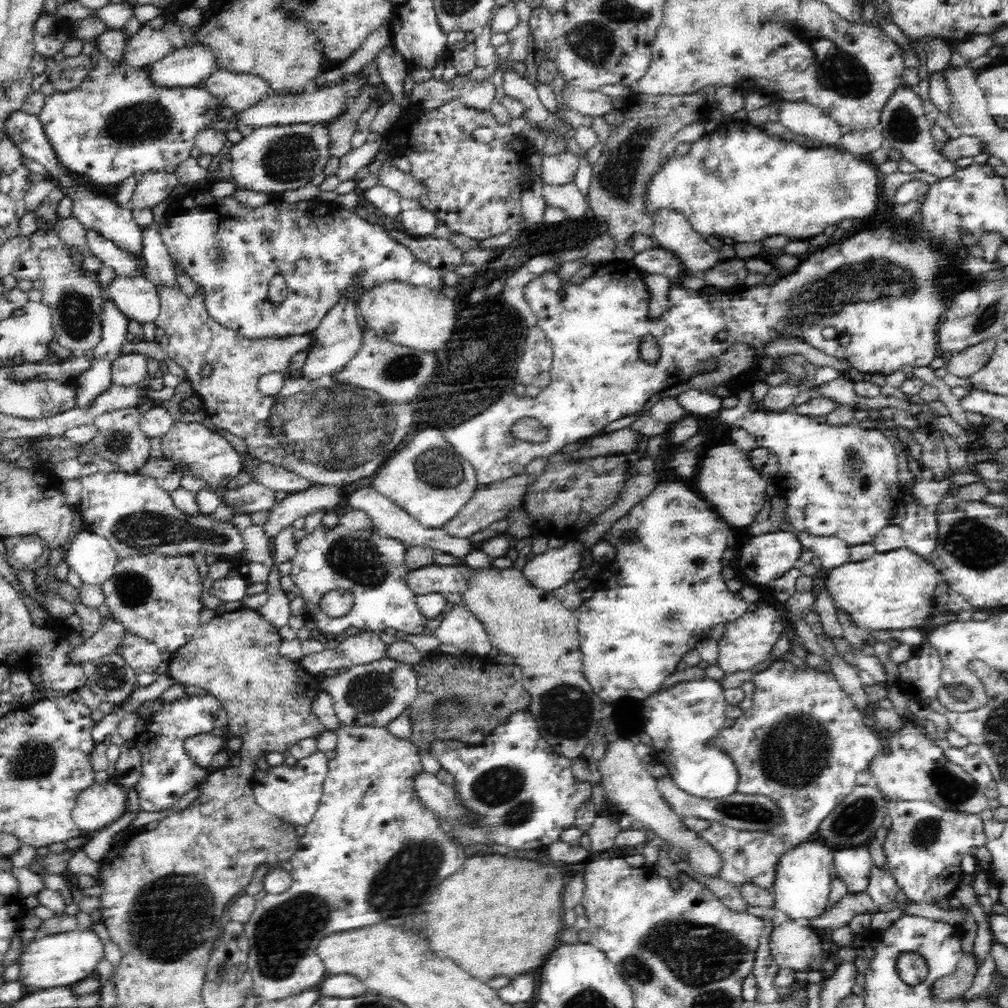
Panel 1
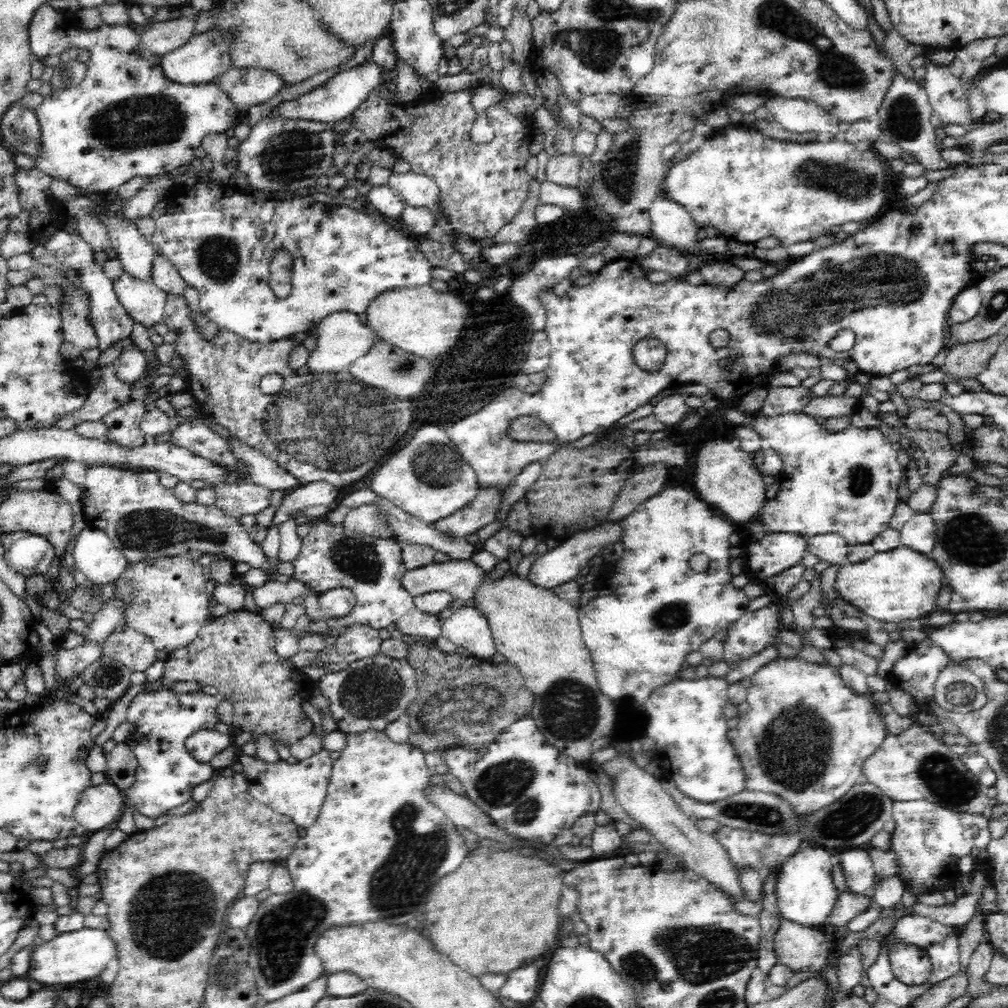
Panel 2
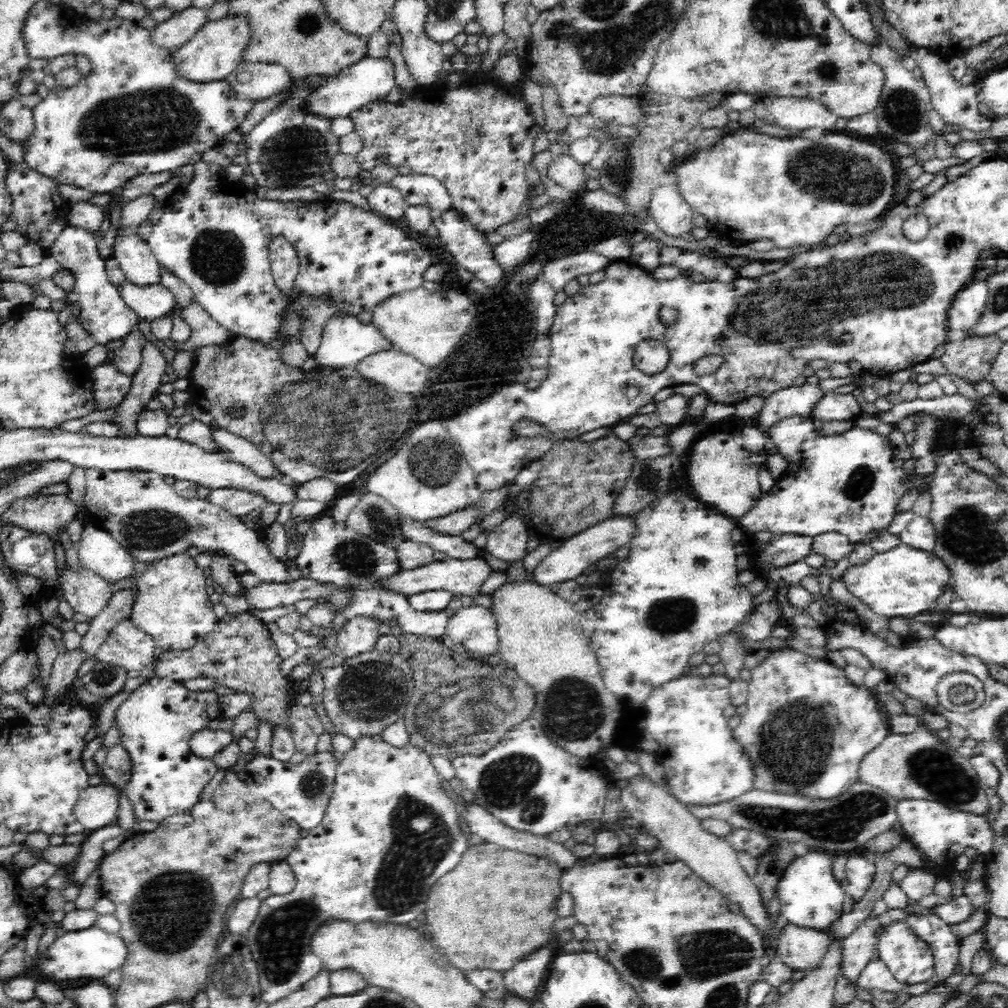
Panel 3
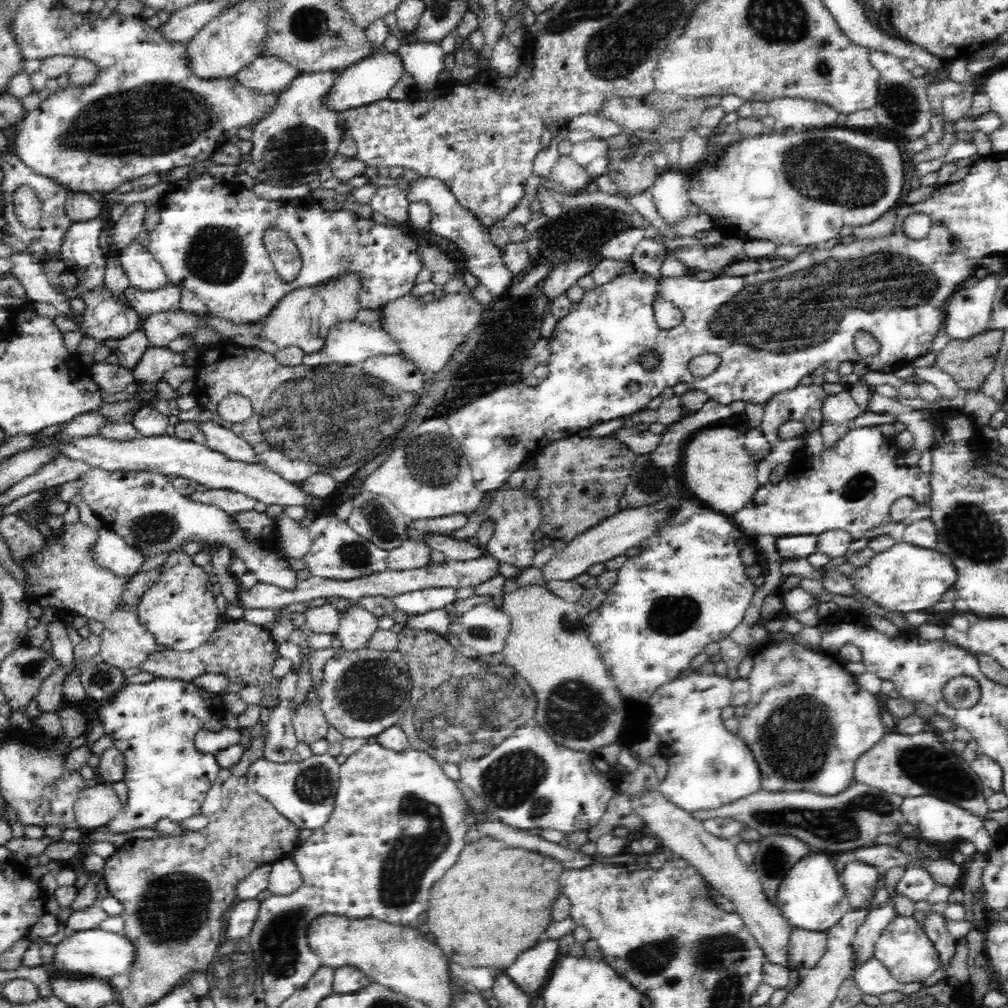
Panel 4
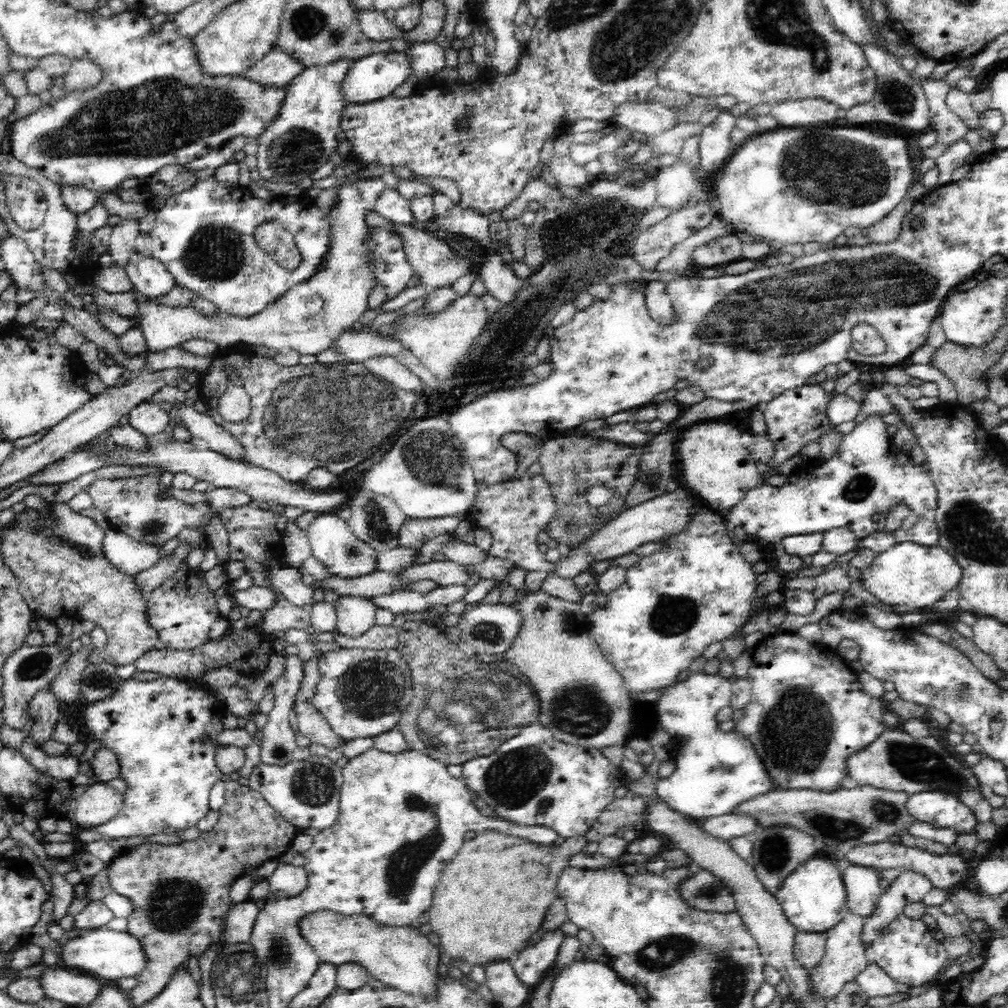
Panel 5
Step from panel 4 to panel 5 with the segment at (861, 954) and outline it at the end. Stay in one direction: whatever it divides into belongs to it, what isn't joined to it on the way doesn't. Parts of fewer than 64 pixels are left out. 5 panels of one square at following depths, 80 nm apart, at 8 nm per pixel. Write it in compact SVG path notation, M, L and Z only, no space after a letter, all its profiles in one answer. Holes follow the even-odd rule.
M901 870L900 875L882 891L874 912L865 919L861 939L864 948L872 945L895 918L904 915L906 904L921 902L932 887L924 874Z

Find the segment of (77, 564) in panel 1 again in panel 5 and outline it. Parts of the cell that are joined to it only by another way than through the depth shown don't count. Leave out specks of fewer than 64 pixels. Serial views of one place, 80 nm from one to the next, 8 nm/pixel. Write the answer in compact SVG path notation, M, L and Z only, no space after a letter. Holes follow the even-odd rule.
M112 528L102 540L102 551L110 563L130 575L150 568L162 558L162 546L138 542Z

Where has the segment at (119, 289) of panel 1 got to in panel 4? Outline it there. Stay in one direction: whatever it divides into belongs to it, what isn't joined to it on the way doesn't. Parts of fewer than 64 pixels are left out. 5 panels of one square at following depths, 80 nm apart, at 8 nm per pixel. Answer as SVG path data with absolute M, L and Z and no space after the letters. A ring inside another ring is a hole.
M166 284L158 290L140 290L130 286L123 293L128 303L131 304L131 308L140 316L140 322L142 322L152 314L179 309L182 287Z

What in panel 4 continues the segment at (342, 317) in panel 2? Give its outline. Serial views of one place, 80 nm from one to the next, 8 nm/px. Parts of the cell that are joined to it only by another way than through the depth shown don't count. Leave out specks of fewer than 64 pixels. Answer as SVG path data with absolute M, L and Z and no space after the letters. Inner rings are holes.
M355 320L334 326L328 332L326 342L324 342L320 352L322 361L325 364L330 362L341 365L362 365L367 358L376 355L400 354L403 355L403 358L407 358L406 353L402 349L397 348L396 341L388 336L388 333L384 332L384 330L377 326L359 324Z

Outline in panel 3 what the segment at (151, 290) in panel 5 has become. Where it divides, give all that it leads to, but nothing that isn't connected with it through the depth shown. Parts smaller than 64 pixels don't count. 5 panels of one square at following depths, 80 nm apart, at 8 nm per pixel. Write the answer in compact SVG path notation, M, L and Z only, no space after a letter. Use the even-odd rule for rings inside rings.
M118 230L113 251L113 257L128 281L140 286L152 286L160 282L161 266L150 246L137 233Z

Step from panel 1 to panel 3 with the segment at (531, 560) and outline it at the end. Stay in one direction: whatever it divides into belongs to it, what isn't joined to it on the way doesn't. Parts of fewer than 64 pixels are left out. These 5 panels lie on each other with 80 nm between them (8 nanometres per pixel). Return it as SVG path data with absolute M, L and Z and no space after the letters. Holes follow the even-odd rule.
M616 515L598 524L581 530L578 534L563 540L559 549L551 550L533 570L533 581L542 586L549 587L556 583L574 580L592 569L592 566L602 558L612 557L618 548L628 544L636 531L633 515Z

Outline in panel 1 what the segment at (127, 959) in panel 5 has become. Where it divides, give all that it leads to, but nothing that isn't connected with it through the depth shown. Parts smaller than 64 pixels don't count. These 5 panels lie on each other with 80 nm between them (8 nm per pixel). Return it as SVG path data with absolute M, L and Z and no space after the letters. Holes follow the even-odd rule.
M78 928L35 939L26 948L22 947L18 982L34 990L73 985L96 972L96 966L105 957L104 952L104 942L91 929Z

